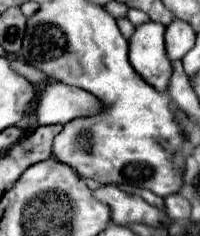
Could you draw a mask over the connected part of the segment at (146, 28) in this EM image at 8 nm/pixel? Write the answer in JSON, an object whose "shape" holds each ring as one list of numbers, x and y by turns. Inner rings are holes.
{"shape":[[152,20,136,26,134,34,128,38,128,46,128,58,134,70,150,86,154,86,160,92,166,92,172,66,164,50,164,26]]}

